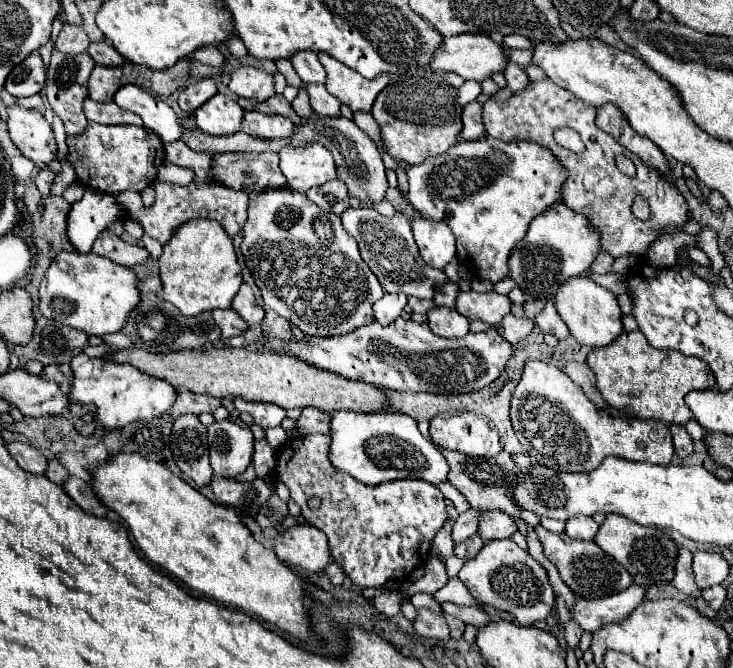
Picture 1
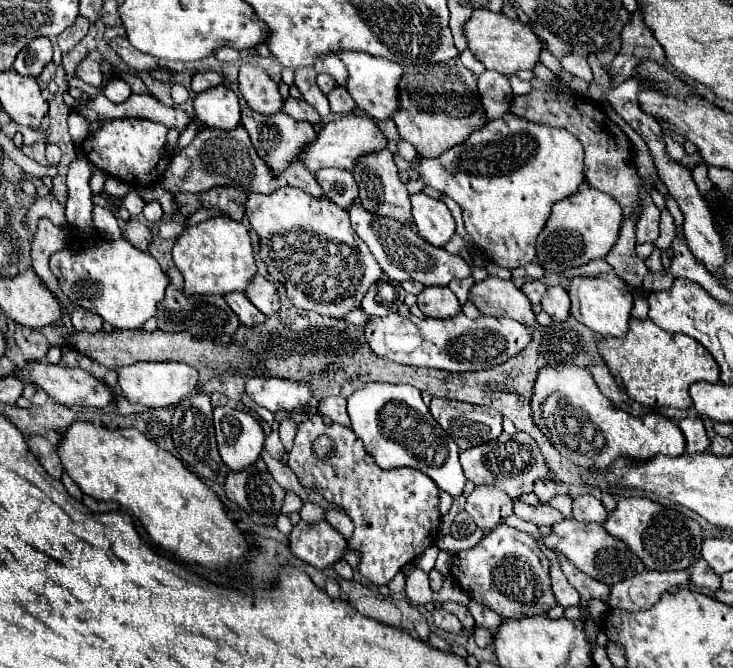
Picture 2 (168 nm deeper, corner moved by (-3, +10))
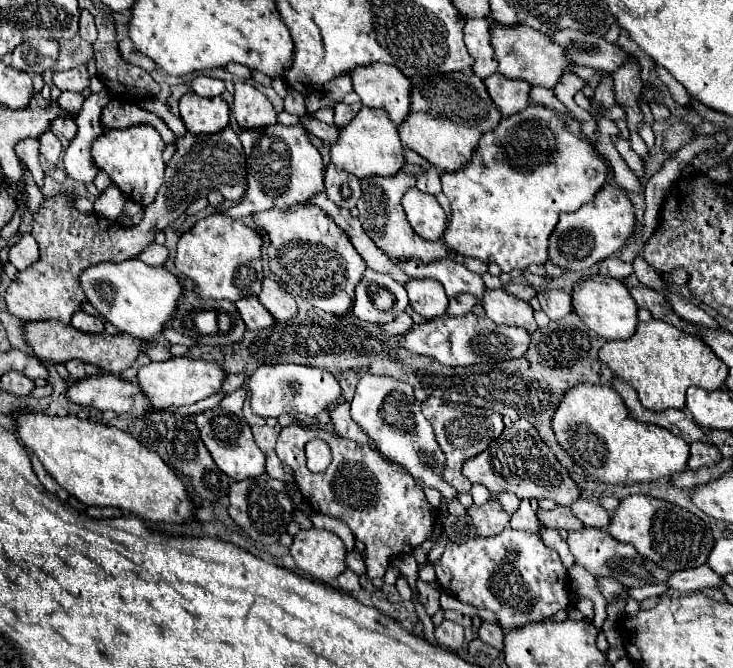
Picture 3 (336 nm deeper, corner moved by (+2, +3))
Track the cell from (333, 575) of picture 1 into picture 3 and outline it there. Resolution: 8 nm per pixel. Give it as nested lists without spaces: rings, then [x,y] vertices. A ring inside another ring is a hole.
[[[345,569],[345,571],[337,577],[337,583],[339,583],[339,587],[341,587],[343,591],[349,591],[349,593],[357,593],[357,591],[361,589],[361,585],[359,585],[359,575],[353,573],[351,569]]]

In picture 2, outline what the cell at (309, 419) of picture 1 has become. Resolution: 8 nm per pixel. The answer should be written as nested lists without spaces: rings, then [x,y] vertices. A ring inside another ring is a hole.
[[[330,396],[318,402],[318,412],[328,416],[332,422],[338,422],[342,426],[348,426],[348,414],[346,414],[346,398]]]

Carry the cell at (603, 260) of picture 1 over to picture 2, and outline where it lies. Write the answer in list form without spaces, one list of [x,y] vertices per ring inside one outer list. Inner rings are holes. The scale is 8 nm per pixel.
[[[624,220],[616,244],[606,254],[606,262],[632,288],[642,284],[642,280],[646,276],[646,270],[648,270],[644,260],[636,254],[634,244],[636,244],[636,220]]]

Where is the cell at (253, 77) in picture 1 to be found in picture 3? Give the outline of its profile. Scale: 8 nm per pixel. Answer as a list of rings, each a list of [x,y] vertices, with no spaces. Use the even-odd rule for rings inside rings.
[[[235,83],[233,115],[241,129],[259,129],[277,123],[271,101],[249,83]]]

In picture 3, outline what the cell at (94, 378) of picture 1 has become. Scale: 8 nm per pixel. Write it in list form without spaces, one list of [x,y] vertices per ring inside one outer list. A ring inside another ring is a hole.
[[[173,357],[167,361],[151,361],[139,369],[139,385],[143,393],[149,395],[155,409],[169,409],[197,403],[209,395],[221,393],[221,385],[225,381],[225,371],[215,361],[205,359],[189,359],[189,357]]]

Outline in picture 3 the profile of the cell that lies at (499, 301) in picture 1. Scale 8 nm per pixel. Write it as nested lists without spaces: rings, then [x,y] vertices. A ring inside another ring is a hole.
[[[487,289],[483,297],[483,307],[487,317],[493,319],[497,325],[519,325],[525,327],[529,333],[537,329],[533,307],[503,289]]]

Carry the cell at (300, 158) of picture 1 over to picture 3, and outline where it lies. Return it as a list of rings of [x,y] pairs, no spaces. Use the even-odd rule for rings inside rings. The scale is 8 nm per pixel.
[[[361,107],[353,123],[341,129],[341,137],[331,145],[331,163],[357,177],[391,177],[405,165],[405,147],[401,143],[397,125],[389,119],[387,111]]]

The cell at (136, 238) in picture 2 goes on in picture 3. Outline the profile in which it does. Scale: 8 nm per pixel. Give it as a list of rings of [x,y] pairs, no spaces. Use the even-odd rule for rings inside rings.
[[[151,243],[151,245],[147,245],[147,249],[139,255],[139,259],[141,259],[143,263],[147,263],[147,265],[163,265],[163,263],[167,261],[167,255],[169,255],[169,251],[167,251],[165,245]]]

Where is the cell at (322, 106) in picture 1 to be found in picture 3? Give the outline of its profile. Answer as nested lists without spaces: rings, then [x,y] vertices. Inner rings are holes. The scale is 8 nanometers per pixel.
[[[337,103],[335,105],[335,125],[345,127],[351,123],[351,119],[359,113],[361,103],[353,103],[353,105],[345,105],[345,103]]]

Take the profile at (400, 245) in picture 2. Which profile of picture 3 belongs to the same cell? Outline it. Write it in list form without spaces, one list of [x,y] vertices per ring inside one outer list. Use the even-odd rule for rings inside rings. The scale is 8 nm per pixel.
[[[443,259],[435,263],[419,263],[419,261],[407,261],[399,265],[409,277],[433,277],[437,279],[449,297],[455,297],[459,293],[471,293],[477,299],[483,299],[485,283],[479,273],[469,271],[463,263],[453,259]]]

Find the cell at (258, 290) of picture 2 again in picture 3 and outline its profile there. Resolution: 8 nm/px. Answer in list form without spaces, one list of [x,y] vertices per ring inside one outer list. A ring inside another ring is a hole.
[[[265,277],[263,279],[263,291],[259,295],[259,301],[269,309],[269,313],[279,321],[289,321],[299,313],[299,307],[291,293],[287,293],[277,281]]]

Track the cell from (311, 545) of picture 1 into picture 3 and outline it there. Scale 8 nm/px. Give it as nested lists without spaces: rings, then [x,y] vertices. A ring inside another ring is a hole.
[[[301,529],[293,539],[291,555],[301,571],[319,581],[337,579],[345,571],[343,541],[323,529]]]

